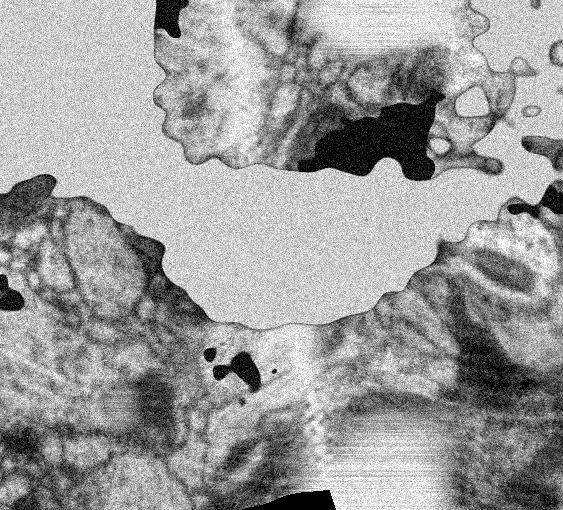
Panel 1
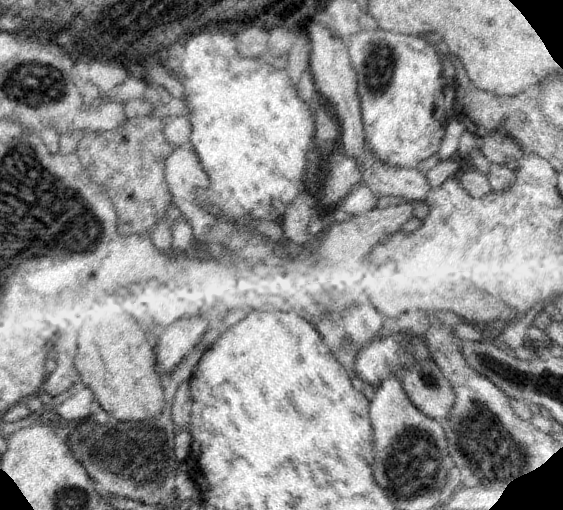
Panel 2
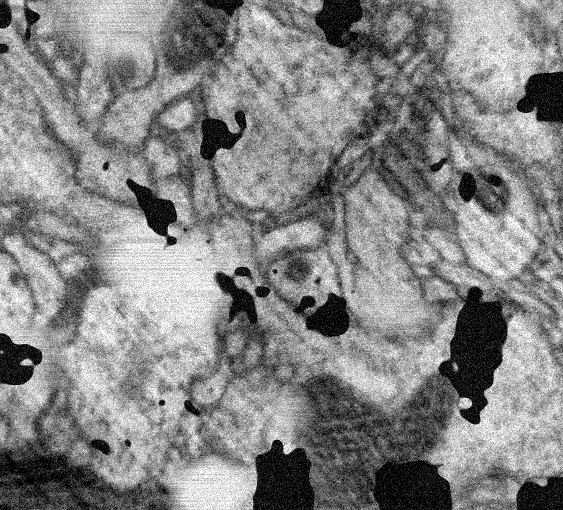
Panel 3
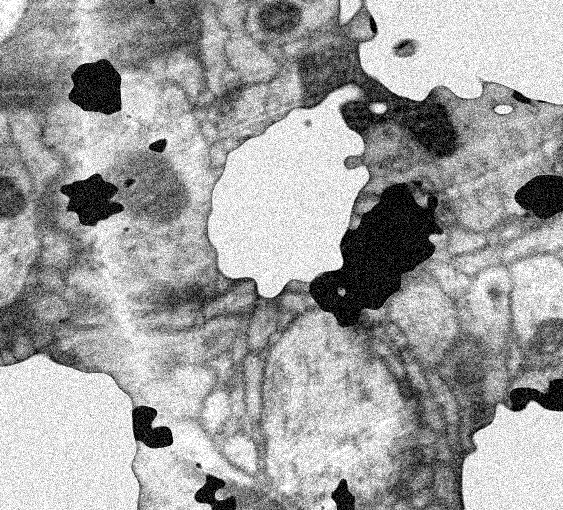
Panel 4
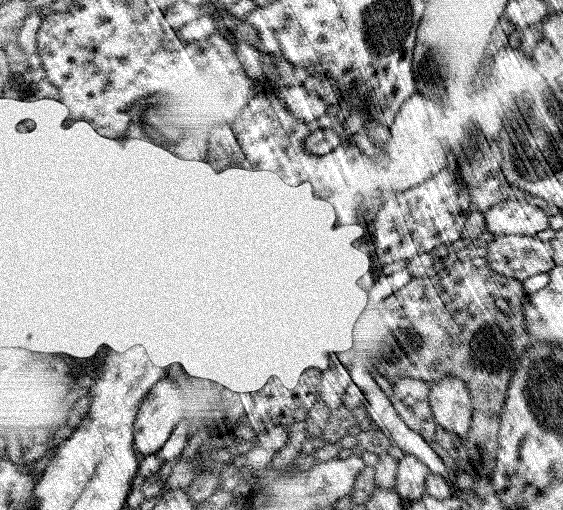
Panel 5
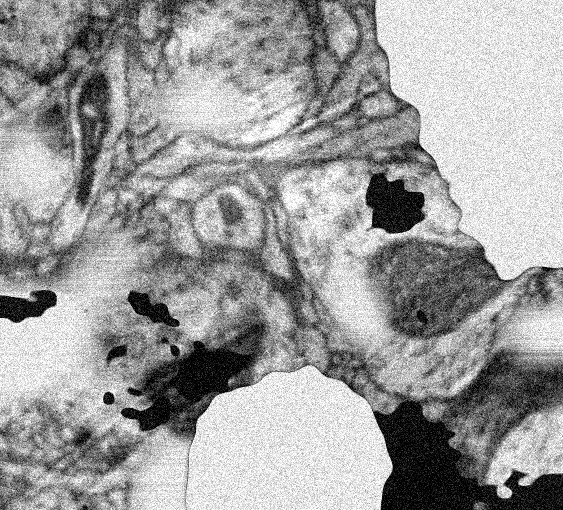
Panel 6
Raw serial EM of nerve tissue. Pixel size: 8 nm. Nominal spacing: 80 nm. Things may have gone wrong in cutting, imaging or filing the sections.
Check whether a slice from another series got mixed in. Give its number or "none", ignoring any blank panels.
5

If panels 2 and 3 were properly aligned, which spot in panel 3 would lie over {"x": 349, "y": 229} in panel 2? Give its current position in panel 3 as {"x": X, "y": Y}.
{"x": 95, "y": 242}

